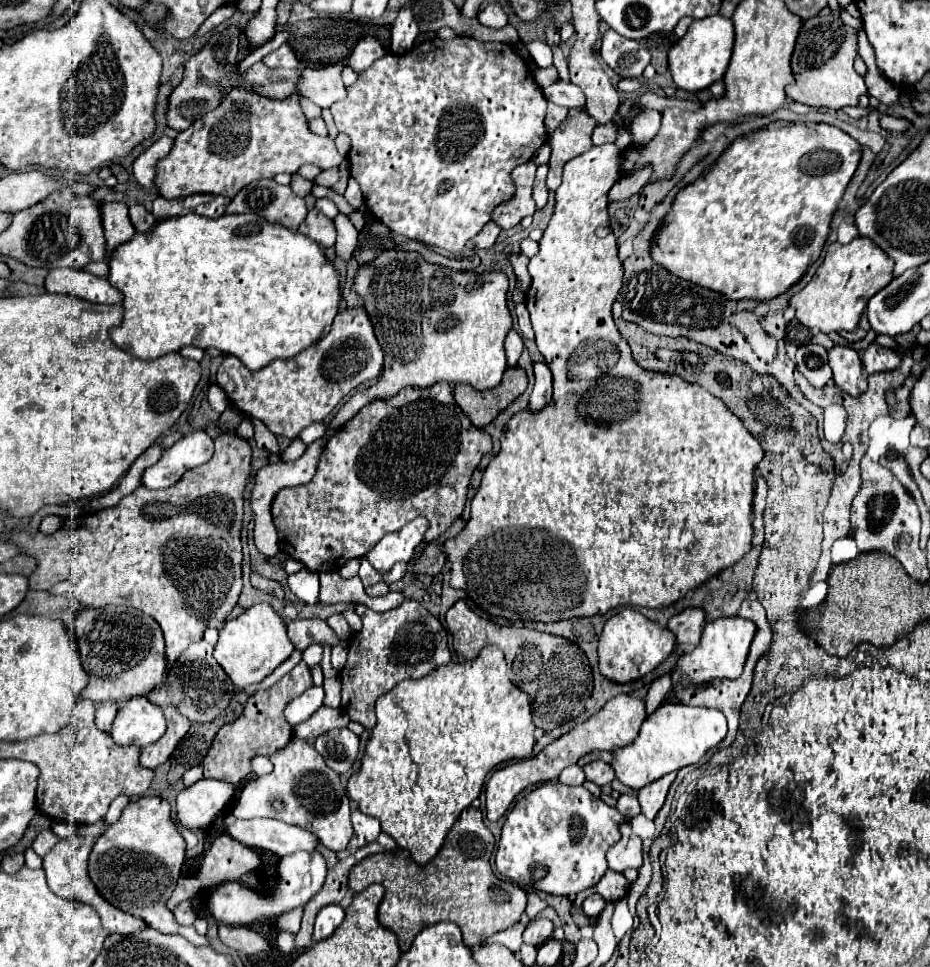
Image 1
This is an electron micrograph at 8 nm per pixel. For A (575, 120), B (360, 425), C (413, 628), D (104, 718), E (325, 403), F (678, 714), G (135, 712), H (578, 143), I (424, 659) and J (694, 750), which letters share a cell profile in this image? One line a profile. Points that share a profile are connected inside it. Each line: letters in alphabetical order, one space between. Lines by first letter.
A H
B
C I
D
E
F J
G

